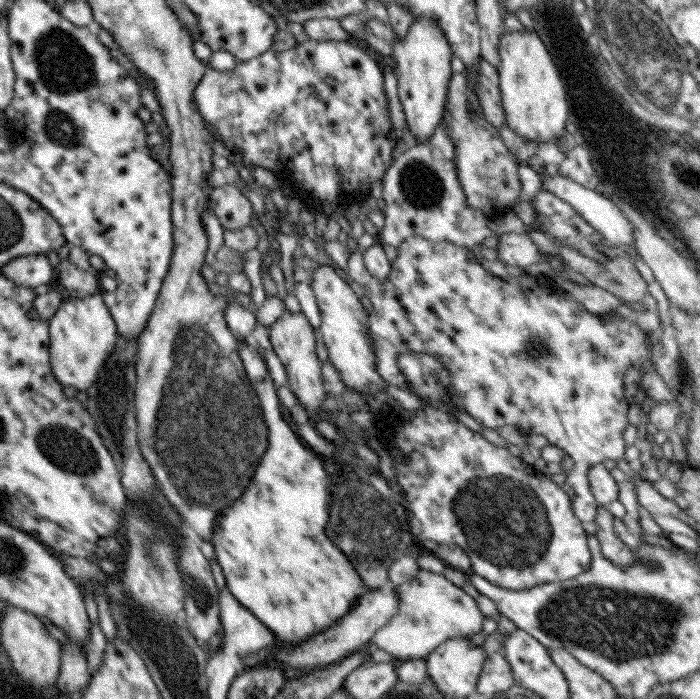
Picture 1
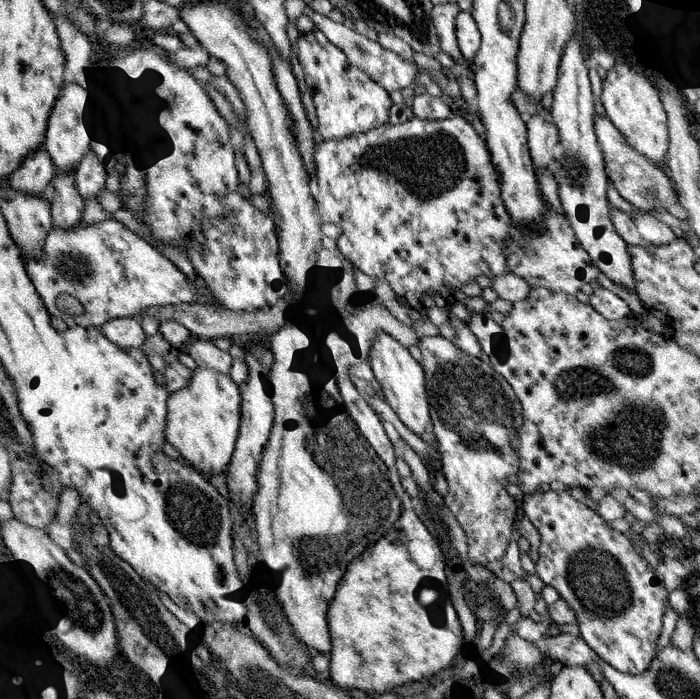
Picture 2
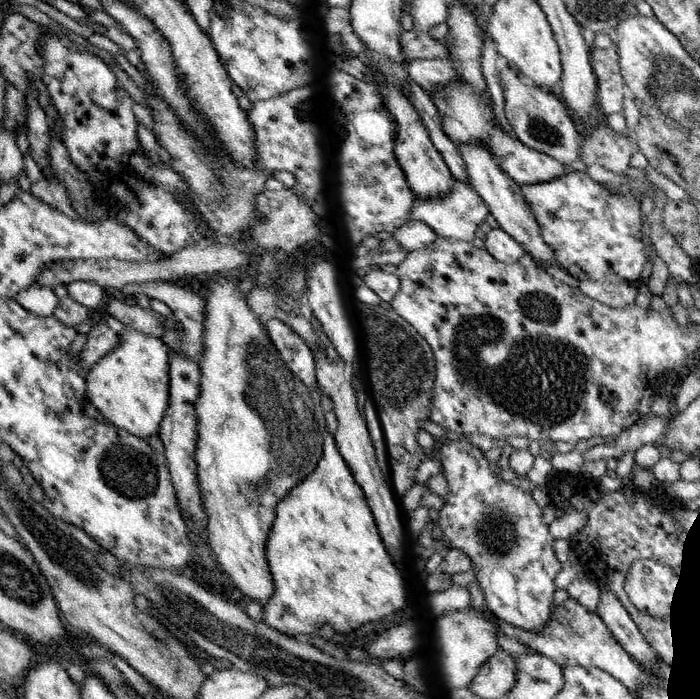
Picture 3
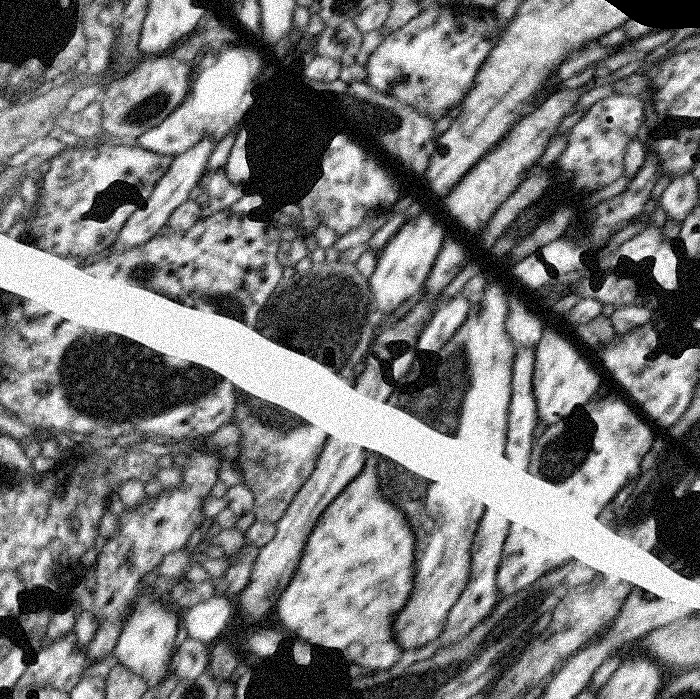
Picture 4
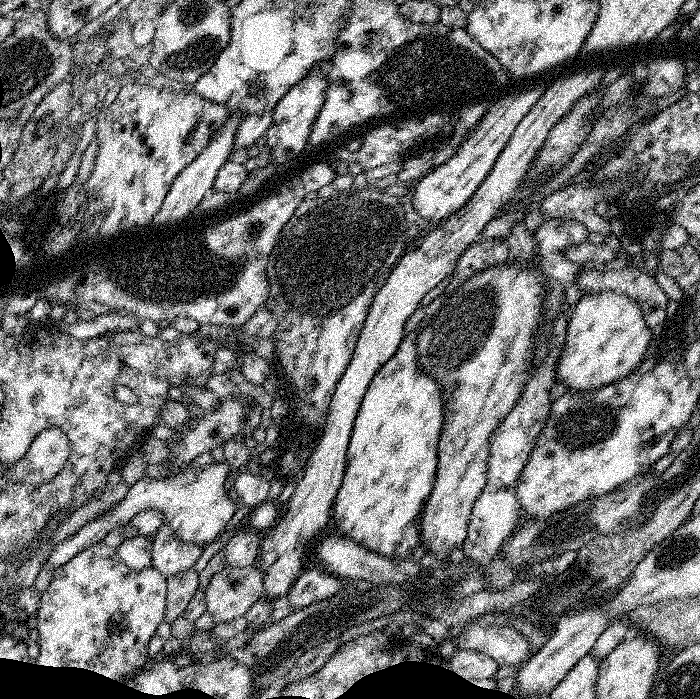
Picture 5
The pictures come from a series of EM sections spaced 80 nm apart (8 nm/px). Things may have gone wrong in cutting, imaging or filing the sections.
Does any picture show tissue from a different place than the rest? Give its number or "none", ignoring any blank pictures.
none

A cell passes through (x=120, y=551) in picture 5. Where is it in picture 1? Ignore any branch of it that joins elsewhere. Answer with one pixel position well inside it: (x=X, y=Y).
(x=530, y=664)

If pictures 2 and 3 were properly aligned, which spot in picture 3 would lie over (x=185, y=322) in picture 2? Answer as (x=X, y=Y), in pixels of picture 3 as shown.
(x=99, y=276)

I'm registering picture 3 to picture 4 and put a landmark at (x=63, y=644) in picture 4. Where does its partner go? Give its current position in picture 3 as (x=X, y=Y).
(x=579, y=623)

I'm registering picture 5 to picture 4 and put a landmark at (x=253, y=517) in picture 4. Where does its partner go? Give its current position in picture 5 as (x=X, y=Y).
(x=306, y=412)

